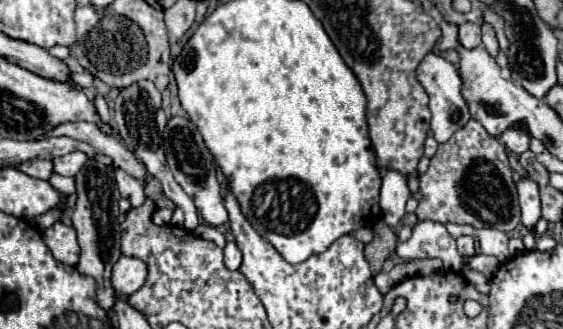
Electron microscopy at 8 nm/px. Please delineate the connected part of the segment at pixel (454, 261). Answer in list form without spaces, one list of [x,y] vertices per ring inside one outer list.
[[[419,221],[413,227],[411,237],[397,245],[397,255],[405,261],[437,257],[447,271],[461,269],[461,255],[457,253],[455,239],[447,233],[445,225],[435,221]]]

